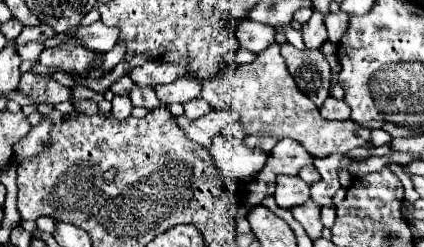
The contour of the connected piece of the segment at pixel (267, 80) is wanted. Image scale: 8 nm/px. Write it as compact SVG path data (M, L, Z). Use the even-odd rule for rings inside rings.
M274 41L270 43L264 51L260 51L256 55L256 59L252 63L244 63L244 65L238 65L238 75L236 71L232 75L228 73L220 73L212 79L208 79L208 85L206 85L206 103L210 103L214 109L232 109L240 115L240 125L246 129L248 133L248 127L254 123L254 131L250 133L258 133L258 131L272 131L276 137L290 137L290 139L296 139L300 141L300 145L304 145L304 149L308 149L308 153L312 153L314 157L326 157L334 151L340 151L340 153L346 153L354 147L360 147L364 145L368 139L370 139L370 133L372 129L352 121L352 119L346 119L346 121L326 121L320 117L318 113L318 107L296 87L292 75L288 73L286 69L286 63L280 55L280 45Z

